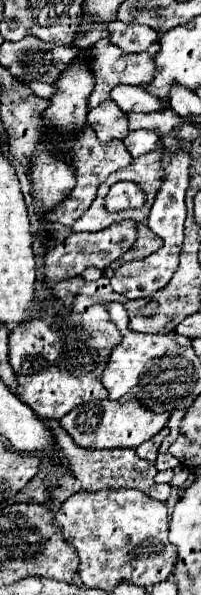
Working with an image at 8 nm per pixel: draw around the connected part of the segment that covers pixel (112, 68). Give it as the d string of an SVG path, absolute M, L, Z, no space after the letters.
M100 39L92 47L92 69L96 77L96 87L90 95L90 107L98 101L110 99L110 89L114 85L142 85L152 79L152 55L160 49L160 43L152 43L144 53L124 53L118 45L108 39Z

